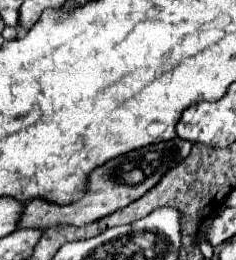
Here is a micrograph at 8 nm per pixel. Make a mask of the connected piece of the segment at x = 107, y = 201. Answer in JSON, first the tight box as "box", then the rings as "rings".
{"box":[17,139,191,229],"rings":[[[171,139],[171,141],[163,141],[163,143],[153,143],[135,151],[129,151],[127,155],[119,155],[117,159],[111,159],[107,163],[103,163],[103,167],[97,167],[95,171],[91,171],[89,179],[87,179],[87,193],[69,205],[53,205],[41,199],[33,199],[25,205],[23,215],[17,223],[17,229],[49,229],[55,225],[75,225],[75,227],[83,227],[87,223],[93,223],[97,219],[103,219],[111,213],[115,213],[121,207],[127,207],[129,203],[133,203],[135,199],[139,199],[141,195],[145,195],[151,187],[155,187],[159,183],[159,179],[165,175],[165,171],[169,171],[171,167],[175,167],[179,161],[183,161],[189,151],[191,151],[191,141],[185,139]]]}

